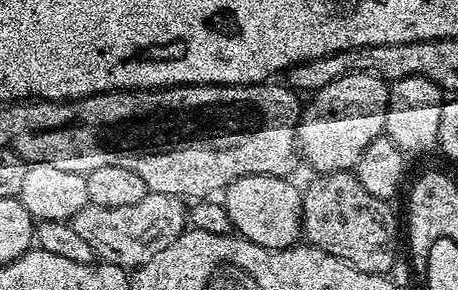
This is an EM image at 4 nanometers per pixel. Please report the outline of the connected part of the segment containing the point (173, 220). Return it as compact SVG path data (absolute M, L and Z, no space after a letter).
M149 191L140 199L140 203L132 203L129 207L100 207L99 205L86 205L69 220L72 231L77 231L92 247L95 258L107 265L118 265L120 268L133 271L148 263L156 251L164 251L168 243L172 243L181 233L188 228L188 205L181 197L151 193Z

